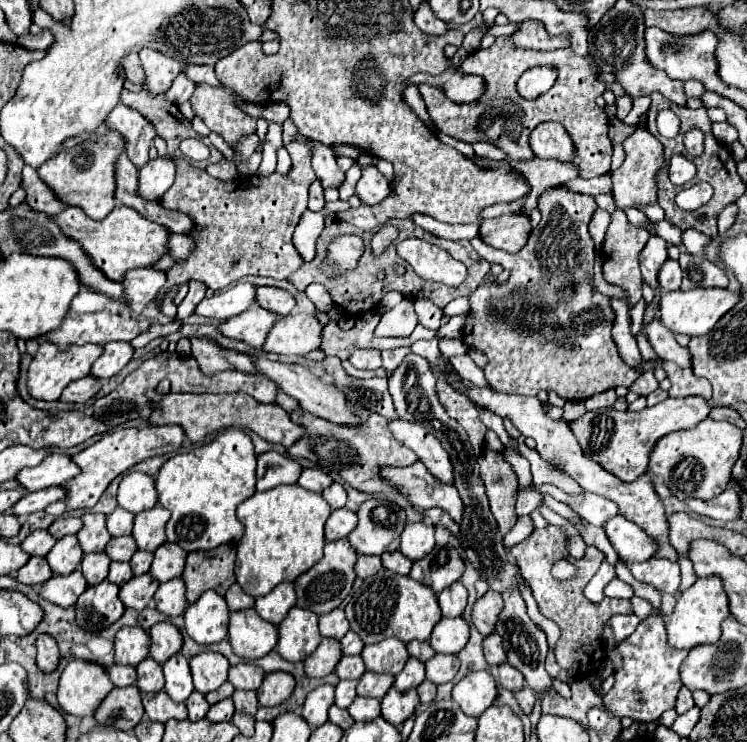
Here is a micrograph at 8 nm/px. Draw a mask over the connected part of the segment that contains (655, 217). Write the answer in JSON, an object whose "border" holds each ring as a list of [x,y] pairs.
{"border":[[[657,203],[641,205],[641,207],[637,207],[637,209],[641,209],[641,211],[649,217],[649,221],[661,221],[661,219],[663,219],[663,209],[661,209]]]}

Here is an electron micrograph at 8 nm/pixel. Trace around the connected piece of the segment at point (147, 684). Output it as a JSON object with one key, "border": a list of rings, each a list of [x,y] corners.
{"border":[[[151,657],[143,659],[143,663],[137,665],[137,687],[143,693],[157,693],[165,685],[161,665],[155,663]]]}

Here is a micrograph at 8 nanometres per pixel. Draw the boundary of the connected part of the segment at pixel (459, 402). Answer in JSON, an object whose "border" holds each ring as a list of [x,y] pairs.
{"border":[[[439,375],[439,379],[437,379],[437,395],[439,395],[439,401],[447,409],[449,417],[457,419],[461,423],[461,427],[467,431],[469,443],[471,443],[475,455],[479,455],[479,449],[481,449],[481,445],[485,441],[487,427],[479,419],[477,407],[465,395],[457,393],[455,389],[451,389],[443,377],[445,375]]]}

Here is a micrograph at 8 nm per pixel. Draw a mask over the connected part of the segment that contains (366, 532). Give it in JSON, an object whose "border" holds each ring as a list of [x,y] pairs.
{"border":[[[367,499],[357,509],[359,525],[349,533],[349,543],[359,555],[381,555],[399,549],[405,511],[389,499]]]}

